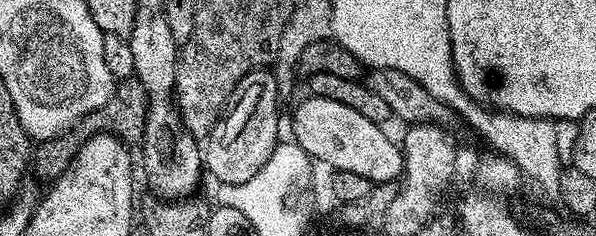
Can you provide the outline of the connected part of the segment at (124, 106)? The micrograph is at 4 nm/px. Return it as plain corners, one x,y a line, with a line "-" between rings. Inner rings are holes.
135,78
119,81
115,93
107,104
95,112
86,114
70,130
66,130
60,136
49,140
39,141
34,148
34,172
37,172
47,182
55,180
65,172
74,162
78,150
82,150
85,142
97,134
115,134
125,142
139,141
144,134
144,123
148,117
148,95
142,86
142,82

